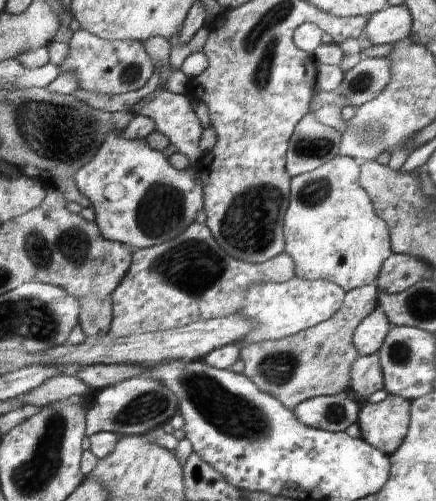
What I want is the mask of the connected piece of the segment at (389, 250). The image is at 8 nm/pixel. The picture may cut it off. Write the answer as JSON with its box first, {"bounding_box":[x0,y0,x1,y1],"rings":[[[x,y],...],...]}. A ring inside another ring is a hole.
{"bounding_box":[283,156,394,292],"rings":[[[336,156],[336,158],[332,158],[330,162],[326,162],[326,164],[316,168],[316,170],[297,175],[295,177],[296,182],[291,182],[292,210],[288,210],[288,222],[283,223],[283,234],[288,234],[288,250],[285,250],[285,252],[288,252],[288,255],[295,262],[296,277],[304,280],[326,280],[342,287],[342,290],[345,292],[350,292],[358,289],[360,286],[368,286],[379,281],[379,275],[382,273],[383,266],[386,264],[387,259],[394,253],[394,248],[391,247],[390,228],[383,219],[380,219],[376,215],[374,201],[364,191],[362,184],[359,183],[362,164],[363,161],[361,159],[350,158],[350,156]]]}

